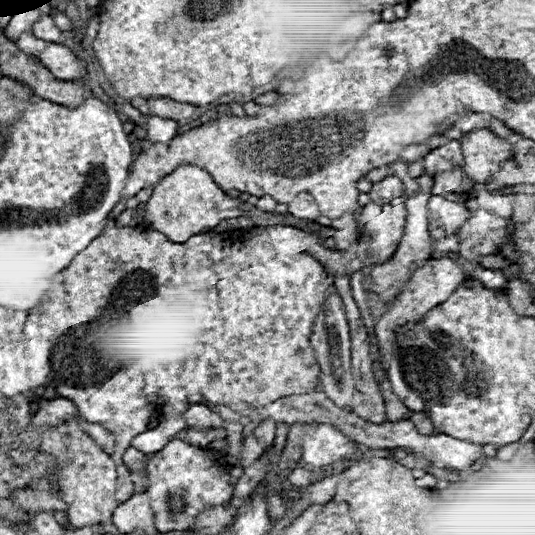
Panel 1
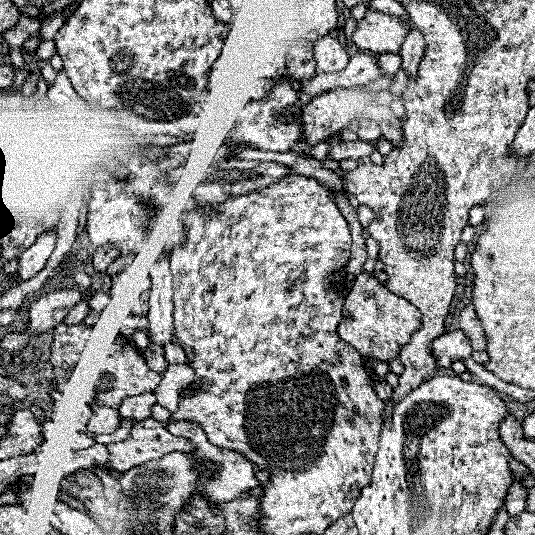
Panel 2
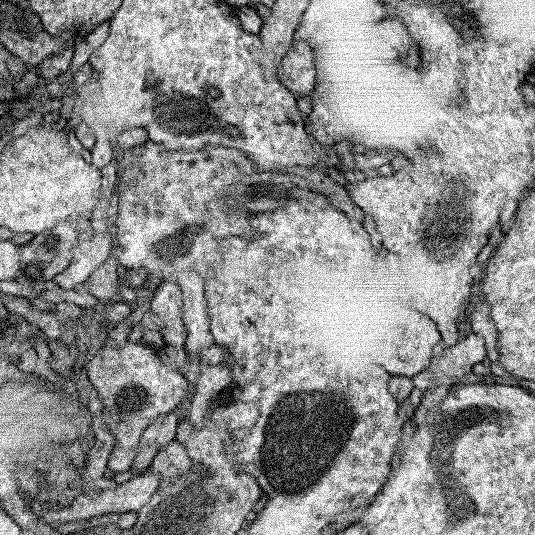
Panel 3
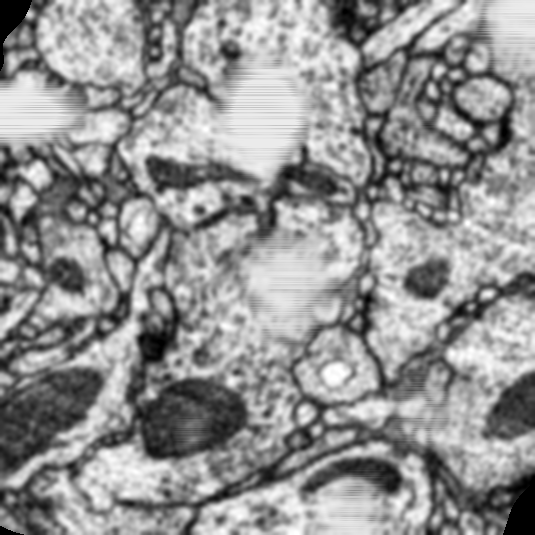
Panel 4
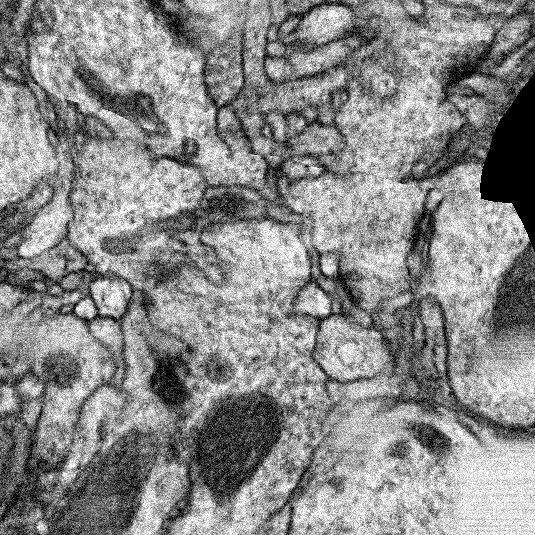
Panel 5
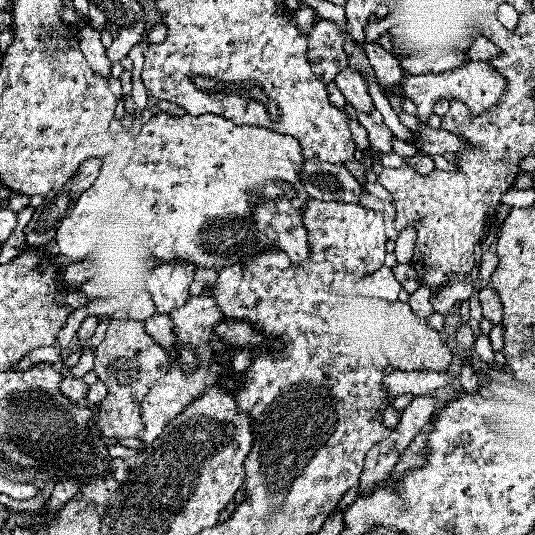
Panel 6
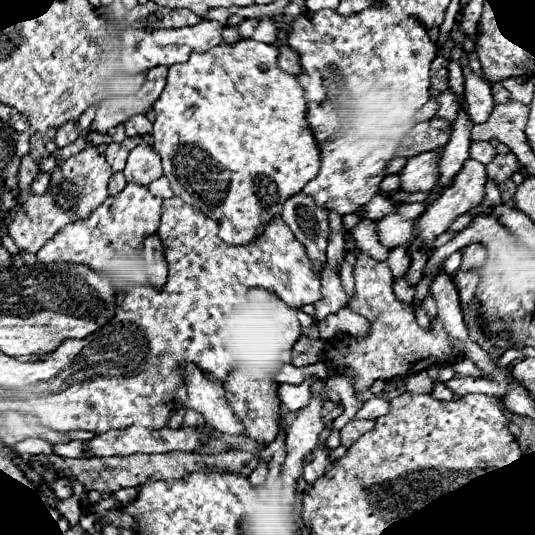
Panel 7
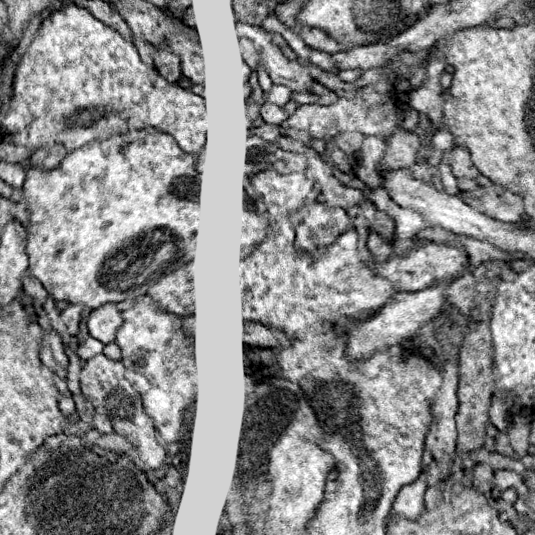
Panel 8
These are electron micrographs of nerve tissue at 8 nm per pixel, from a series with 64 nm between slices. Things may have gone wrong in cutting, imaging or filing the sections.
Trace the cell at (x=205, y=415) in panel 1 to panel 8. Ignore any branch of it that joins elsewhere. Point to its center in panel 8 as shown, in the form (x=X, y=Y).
(x=255, y=336)

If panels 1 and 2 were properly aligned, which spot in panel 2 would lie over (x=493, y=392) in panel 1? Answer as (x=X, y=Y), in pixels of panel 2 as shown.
(x=111, y=44)

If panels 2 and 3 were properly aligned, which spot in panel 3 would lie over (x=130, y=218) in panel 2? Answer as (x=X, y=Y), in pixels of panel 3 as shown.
(x=159, y=236)

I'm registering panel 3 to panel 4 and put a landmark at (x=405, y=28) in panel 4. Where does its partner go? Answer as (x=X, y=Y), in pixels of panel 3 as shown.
(x=291, y=7)

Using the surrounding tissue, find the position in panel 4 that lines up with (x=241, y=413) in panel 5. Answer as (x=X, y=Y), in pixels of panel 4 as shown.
(x=202, y=403)

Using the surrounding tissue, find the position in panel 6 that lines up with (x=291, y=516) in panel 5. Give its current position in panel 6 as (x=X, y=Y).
(x=346, y=514)

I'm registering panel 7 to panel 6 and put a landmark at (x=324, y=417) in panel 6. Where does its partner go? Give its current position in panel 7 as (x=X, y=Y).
(x=139, y=362)

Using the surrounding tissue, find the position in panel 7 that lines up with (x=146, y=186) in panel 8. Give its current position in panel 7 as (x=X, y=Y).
(x=266, y=159)

